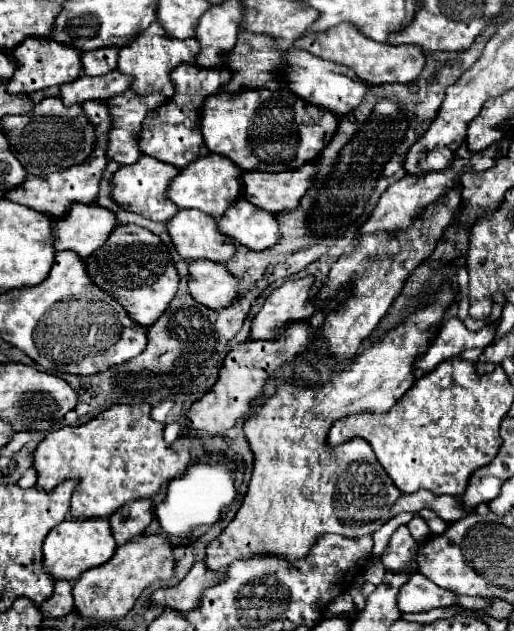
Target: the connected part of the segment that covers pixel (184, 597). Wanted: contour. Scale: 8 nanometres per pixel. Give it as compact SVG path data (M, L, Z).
M195 562L193 568L189 570L189 574L177 586L159 588L153 592L151 598L153 598L153 602L169 606L173 610L189 612L199 604L203 590L209 586L215 586L219 580L221 578L215 572L211 572L205 566L205 562Z

